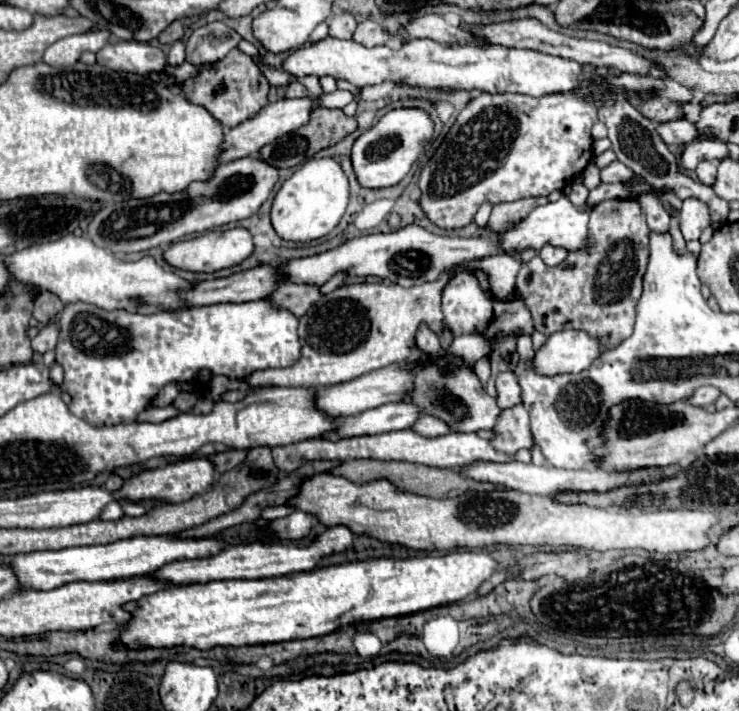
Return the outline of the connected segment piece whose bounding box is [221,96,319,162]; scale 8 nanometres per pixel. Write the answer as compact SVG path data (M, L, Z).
M309 96L307 98L299 98L299 100L283 98L283 100L267 104L265 108L261 108L257 118L251 118L249 122L241 122L241 126L235 126L235 128L225 132L221 162L231 162L231 160L237 160L237 158L245 158L245 156L257 156L257 152L265 144L269 144L269 142L273 142L273 140L277 140L277 138L281 138L281 136L305 126L309 122L311 112L315 108L319 108L317 98L309 98Z

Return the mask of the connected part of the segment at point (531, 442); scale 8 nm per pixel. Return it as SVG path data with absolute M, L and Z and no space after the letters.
M521 404L499 414L493 426L493 434L495 436L489 440L491 446L507 456L513 456L521 448L531 450L537 444L529 428L529 412Z

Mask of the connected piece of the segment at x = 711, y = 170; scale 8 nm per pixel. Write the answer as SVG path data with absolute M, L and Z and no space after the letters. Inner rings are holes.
M701 162L699 166L697 166L697 178L705 184L705 186L713 186L713 182L715 182L715 178L717 178L717 164L715 162Z

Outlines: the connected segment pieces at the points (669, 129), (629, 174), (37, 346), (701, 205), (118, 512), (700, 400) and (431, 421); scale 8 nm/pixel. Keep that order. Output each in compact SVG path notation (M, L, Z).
M677 118L671 122L665 122L657 128L657 132L661 134L663 142L669 146L681 146L681 144L691 144L699 138L703 138L705 134L691 122L687 122L685 118Z
M613 162L605 170L601 170L601 180L603 182L629 182L635 176L637 174L631 168L627 168L623 162Z
M49 324L49 326L45 326L43 330L39 330L39 334L31 340L33 352L45 354L47 350L53 350L55 344L57 344L57 330L59 330L57 324Z
M687 198L687 200L683 200L679 218L681 218L683 238L687 242L699 240L701 232L709 226L709 208L705 206L705 202L701 202L697 198Z
M111 502L111 504L105 506L105 510L101 512L101 518L105 518L105 520L121 520L123 516L125 516L125 512L123 512L123 508L121 508L119 502Z
M701 386L695 390L695 394L687 400L693 406L709 406L715 404L715 400L721 396L721 392L715 386Z
M433 416L417 418L417 422L411 428L417 430L417 434L421 434L425 438L437 438L437 436L449 434L449 426L445 426L445 422L441 422L439 418L433 418Z

